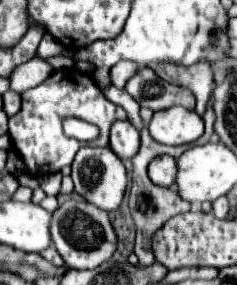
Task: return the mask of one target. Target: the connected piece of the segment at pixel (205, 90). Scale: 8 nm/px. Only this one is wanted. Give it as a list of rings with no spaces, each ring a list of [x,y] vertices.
[[[199,62],[191,68],[179,68],[179,64],[149,64],[155,74],[159,74],[163,80],[177,84],[177,86],[187,86],[195,98],[197,98],[197,108],[195,112],[203,116],[207,102],[211,98],[211,92],[215,88],[213,82],[213,72],[207,62]]]

